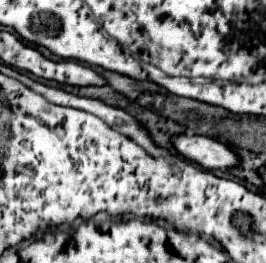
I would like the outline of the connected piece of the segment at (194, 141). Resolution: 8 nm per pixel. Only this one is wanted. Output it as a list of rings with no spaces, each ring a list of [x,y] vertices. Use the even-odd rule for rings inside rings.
[[[177,133],[171,135],[171,145],[177,149],[179,155],[183,155],[189,161],[195,161],[205,169],[227,171],[229,167],[237,165],[237,155],[227,145],[211,137]]]

